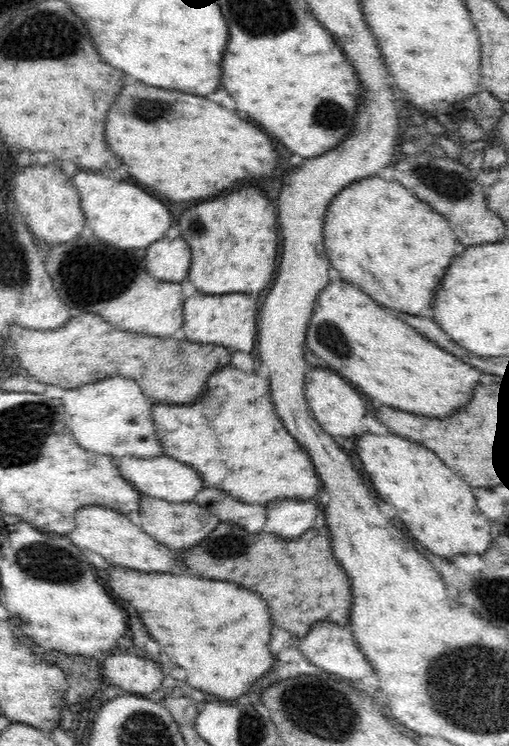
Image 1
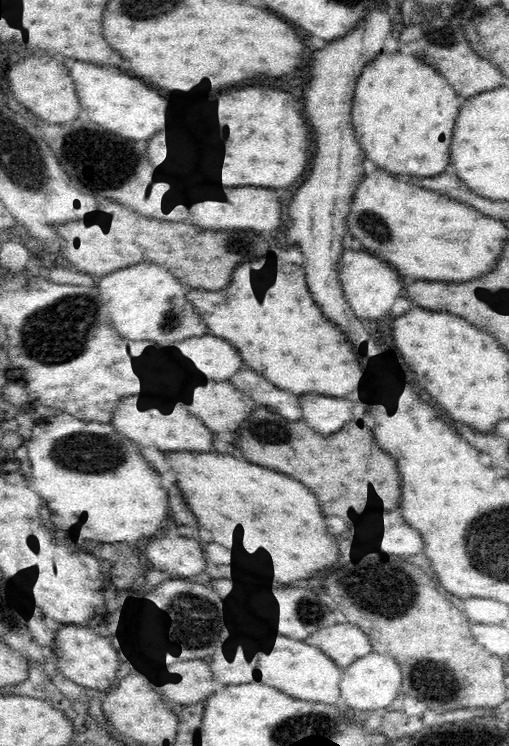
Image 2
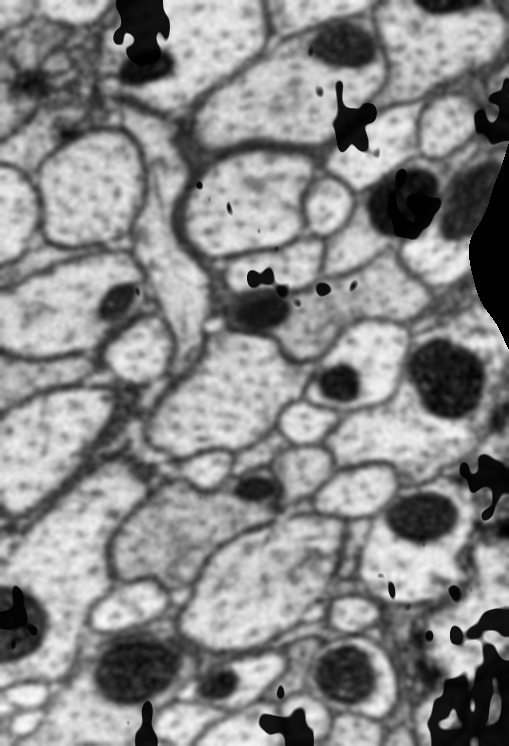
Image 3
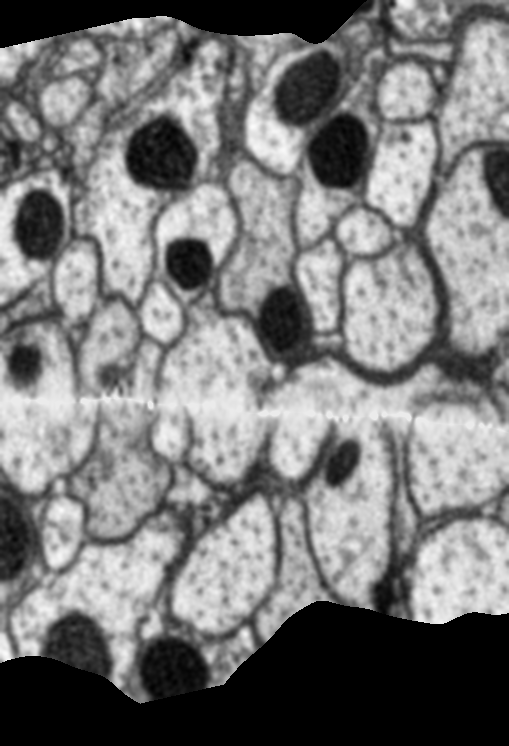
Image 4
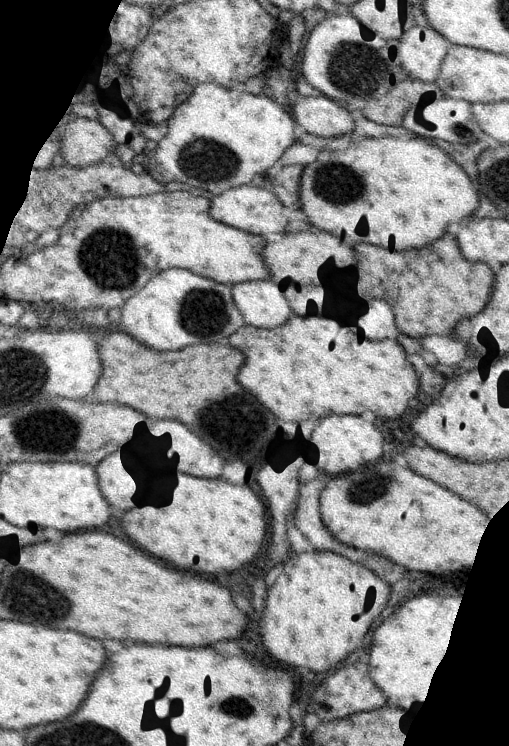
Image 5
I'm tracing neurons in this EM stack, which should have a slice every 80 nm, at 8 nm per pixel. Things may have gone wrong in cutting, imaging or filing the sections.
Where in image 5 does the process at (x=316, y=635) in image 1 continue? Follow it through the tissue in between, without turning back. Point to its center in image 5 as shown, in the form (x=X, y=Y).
(x=482, y=239)

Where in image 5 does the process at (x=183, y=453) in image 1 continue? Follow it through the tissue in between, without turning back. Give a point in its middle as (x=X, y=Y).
(x=311, y=365)

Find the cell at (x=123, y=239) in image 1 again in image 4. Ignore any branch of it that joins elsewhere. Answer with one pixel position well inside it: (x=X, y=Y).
(x=398, y=181)

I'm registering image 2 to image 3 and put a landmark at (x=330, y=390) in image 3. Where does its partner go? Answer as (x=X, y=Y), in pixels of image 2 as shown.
(x=185, y=325)

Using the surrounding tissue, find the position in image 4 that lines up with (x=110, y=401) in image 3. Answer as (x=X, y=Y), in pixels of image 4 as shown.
(x=257, y=491)

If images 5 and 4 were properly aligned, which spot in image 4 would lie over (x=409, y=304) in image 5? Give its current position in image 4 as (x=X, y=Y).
(x=144, y=469)

